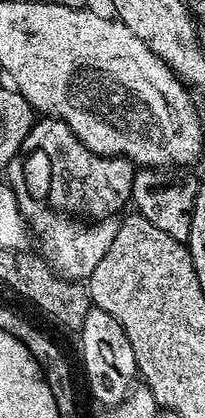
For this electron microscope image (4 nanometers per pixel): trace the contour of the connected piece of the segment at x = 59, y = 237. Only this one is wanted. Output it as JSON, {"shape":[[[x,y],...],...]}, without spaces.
{"shape":[[[42,173],[34,179],[34,187],[30,187],[17,194],[17,203],[20,213],[25,217],[29,228],[36,232],[41,231],[48,235],[53,231],[56,234],[56,248],[50,247],[44,251],[47,263],[55,275],[75,282],[89,280],[96,266],[104,259],[105,252],[112,245],[113,239],[119,231],[121,220],[117,216],[103,217],[93,221],[75,219],[73,216],[53,214],[51,206],[47,203],[49,198],[51,177]]]}

